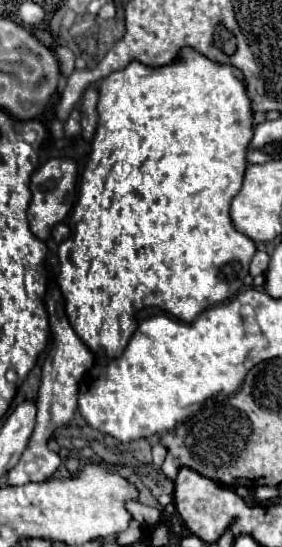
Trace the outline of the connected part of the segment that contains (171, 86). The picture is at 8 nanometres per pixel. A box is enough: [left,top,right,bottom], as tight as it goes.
[57,49,257,359]

